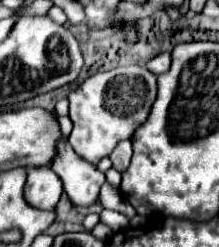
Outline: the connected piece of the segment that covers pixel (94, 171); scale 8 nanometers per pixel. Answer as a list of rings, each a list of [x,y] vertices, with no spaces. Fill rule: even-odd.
[[[68,142],[64,146],[58,146],[60,154],[52,162],[52,170],[60,176],[64,184],[64,192],[68,194],[70,202],[74,206],[88,208],[96,202],[100,186],[104,184],[106,176],[98,170],[98,166],[92,166],[90,162],[84,162]]]

